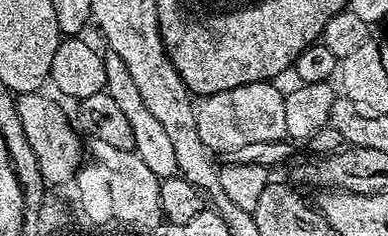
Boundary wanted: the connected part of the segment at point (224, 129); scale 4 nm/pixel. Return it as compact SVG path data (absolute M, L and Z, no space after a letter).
M273 82L249 83L231 91L207 95L197 104L196 133L210 153L242 151L256 142L276 142L287 138L284 125L286 95L274 88Z

